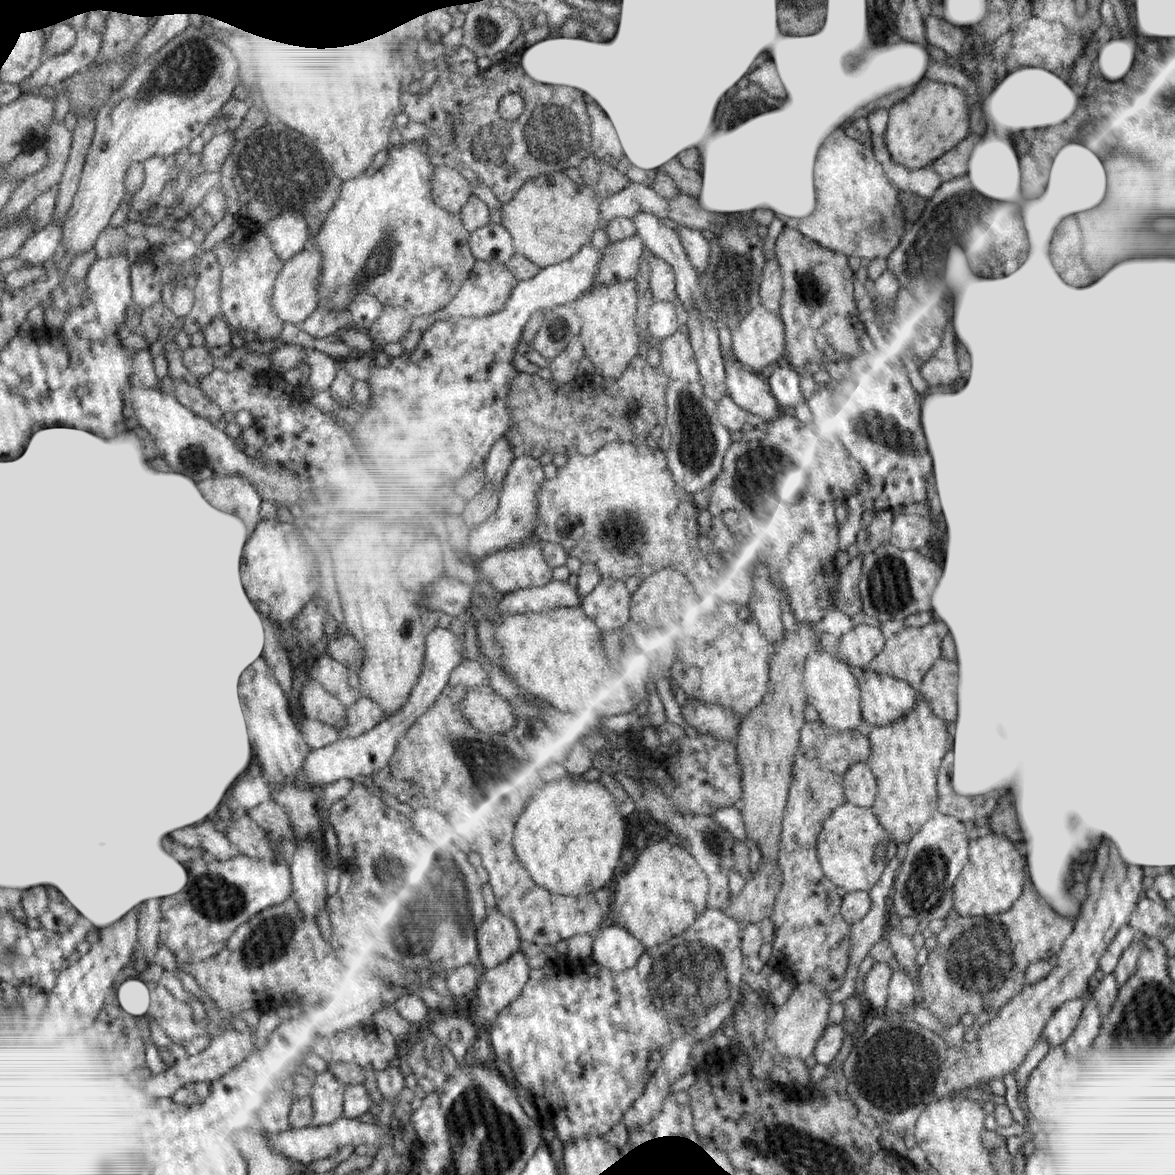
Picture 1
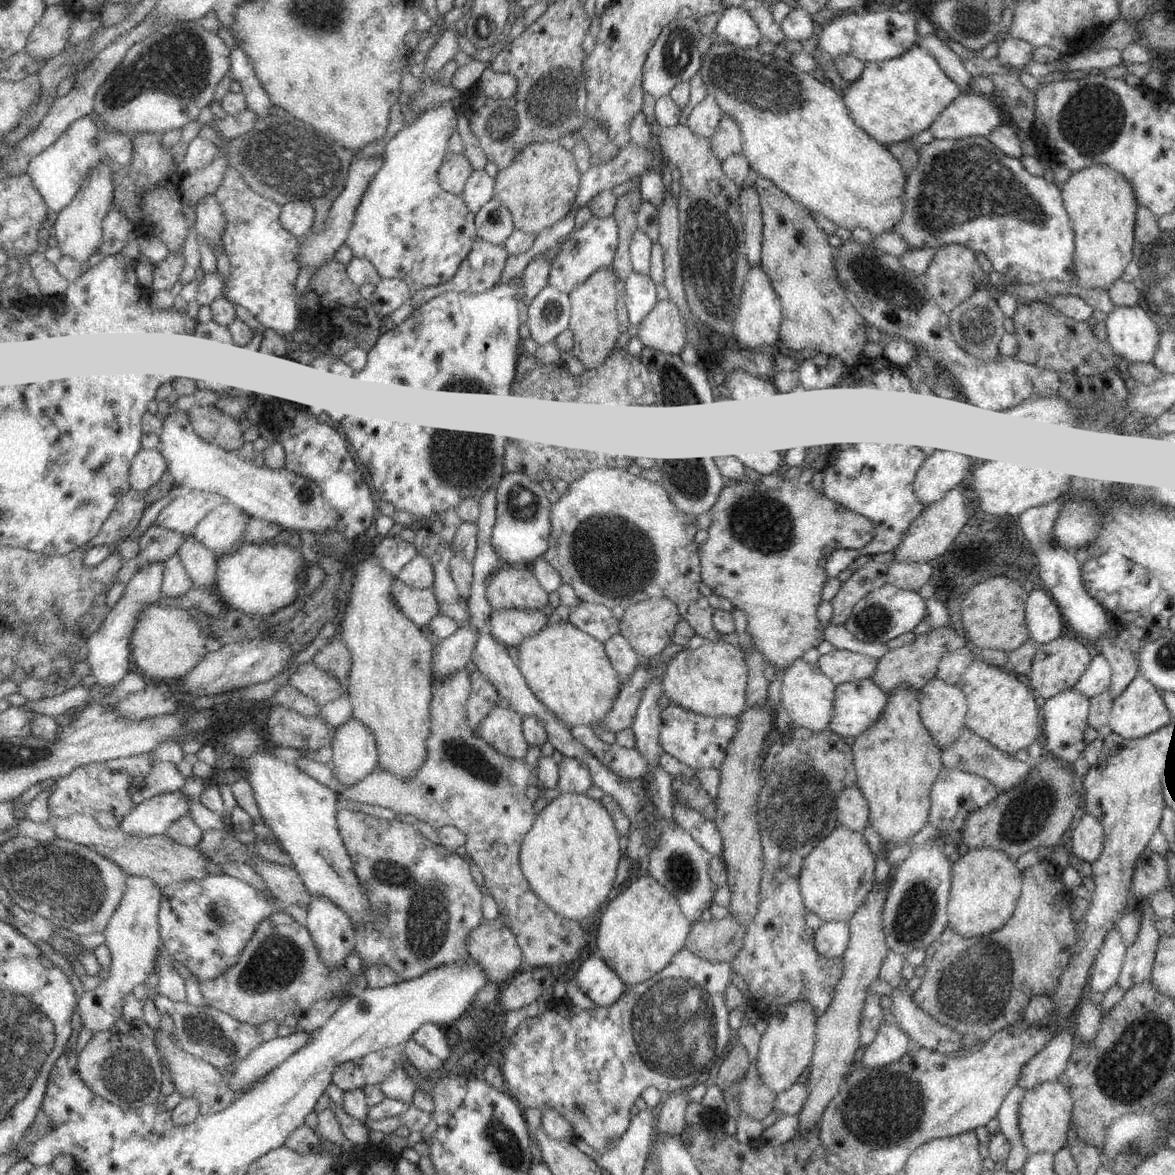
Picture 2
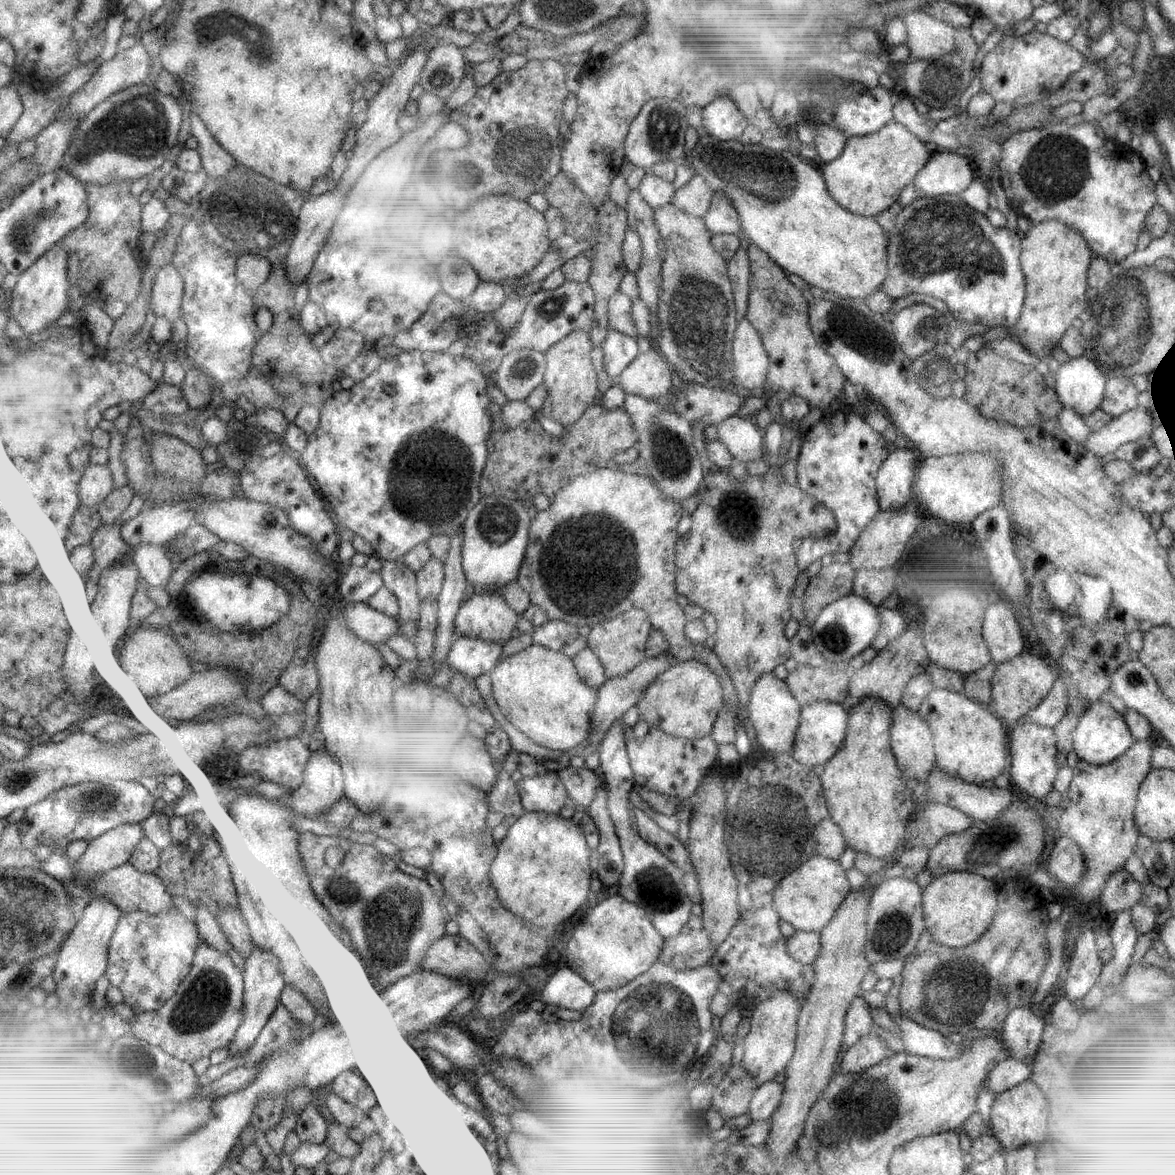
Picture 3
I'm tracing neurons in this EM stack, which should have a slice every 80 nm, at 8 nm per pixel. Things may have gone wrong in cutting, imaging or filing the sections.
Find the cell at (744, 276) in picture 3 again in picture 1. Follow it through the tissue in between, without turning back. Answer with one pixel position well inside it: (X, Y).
(770, 289)

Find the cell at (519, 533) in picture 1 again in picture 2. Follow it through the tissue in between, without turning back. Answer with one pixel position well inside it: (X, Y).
(522, 528)

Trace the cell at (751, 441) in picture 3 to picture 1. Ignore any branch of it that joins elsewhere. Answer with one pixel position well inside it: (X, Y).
(747, 391)

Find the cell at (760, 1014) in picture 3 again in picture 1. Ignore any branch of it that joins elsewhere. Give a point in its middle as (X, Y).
(801, 1020)

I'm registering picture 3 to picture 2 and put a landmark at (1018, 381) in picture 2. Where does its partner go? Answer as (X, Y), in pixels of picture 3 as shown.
(965, 424)

